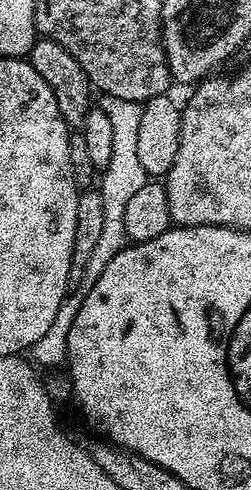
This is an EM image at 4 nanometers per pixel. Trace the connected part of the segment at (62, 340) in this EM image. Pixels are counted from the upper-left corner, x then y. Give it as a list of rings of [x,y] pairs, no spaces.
[[[101,94],[99,96],[98,107],[104,111],[112,126],[112,156],[108,167],[101,172],[98,183],[98,190],[103,202],[104,220],[100,236],[92,249],[88,262],[84,267],[84,274],[74,290],[62,301],[57,308],[56,316],[52,319],[52,324],[43,338],[38,339],[30,350],[31,358],[35,364],[58,365],[66,361],[68,333],[71,331],[72,323],[75,322],[77,311],[83,306],[83,301],[92,287],[96,285],[96,280],[104,273],[108,263],[126,243],[126,236],[123,231],[124,207],[128,200],[140,191],[140,187],[146,185],[148,175],[141,166],[140,157],[137,154],[137,132],[140,127],[140,115],[142,114],[141,104],[136,101],[118,99],[116,96]]]

